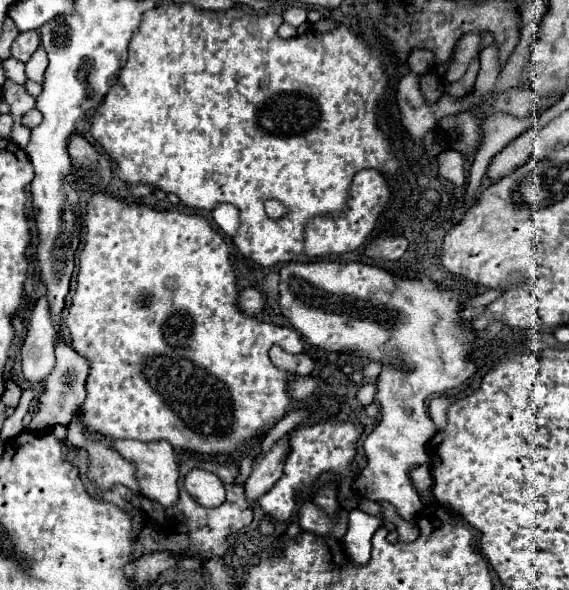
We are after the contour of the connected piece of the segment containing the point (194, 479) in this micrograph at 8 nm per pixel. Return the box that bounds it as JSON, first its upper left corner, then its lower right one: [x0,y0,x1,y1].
[184,470,226,508]

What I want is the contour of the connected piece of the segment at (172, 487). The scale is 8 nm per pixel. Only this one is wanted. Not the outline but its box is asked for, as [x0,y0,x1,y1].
[114,440,180,508]

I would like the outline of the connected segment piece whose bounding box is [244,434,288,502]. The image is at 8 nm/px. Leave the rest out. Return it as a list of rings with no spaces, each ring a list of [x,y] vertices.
[[[288,434],[282,440],[278,440],[256,466],[252,466],[252,476],[244,484],[248,502],[256,502],[280,480],[286,454],[288,454]]]

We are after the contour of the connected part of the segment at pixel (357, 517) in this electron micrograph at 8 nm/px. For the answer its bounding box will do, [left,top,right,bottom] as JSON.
[342,508,382,566]

